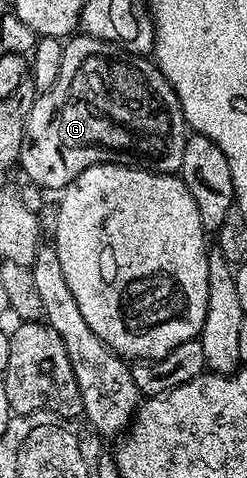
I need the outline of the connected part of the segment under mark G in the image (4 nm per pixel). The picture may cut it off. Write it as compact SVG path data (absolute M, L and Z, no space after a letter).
M76 33L64 43L62 53L62 69L58 73L58 81L49 91L41 91L34 101L34 109L30 109L30 117L26 121L24 130L24 144L20 150L18 160L19 170L24 170L24 175L32 183L40 187L57 187L63 189L75 181L78 173L90 169L99 163L122 163L143 167L145 171L156 171L159 175L174 175L179 172L182 165L182 153L186 149L186 141L190 134L189 128L184 121L184 114L180 108L180 99L174 93L174 89L164 80L164 74L156 66L151 58L134 55L131 51L114 43L107 43L93 35Z

